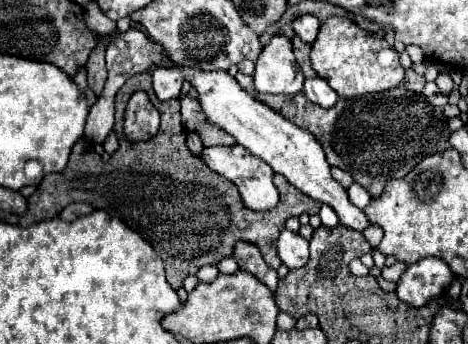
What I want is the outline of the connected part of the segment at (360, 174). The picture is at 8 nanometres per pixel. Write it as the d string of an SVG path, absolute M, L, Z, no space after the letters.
M394 87L388 91L380 91L374 95L362 95L362 97L352 97L352 99L338 99L334 107L324 109L314 105L312 101L306 99L304 93L296 93L296 95L256 95L258 101L266 103L270 109L274 109L276 113L280 113L282 117L288 117L292 123L308 129L324 147L326 159L332 167L340 167L348 173L352 173L354 181L360 183L362 187L366 187L370 191L372 197L378 197L386 185L386 181L390 179L398 179L398 177L406 177L410 173L412 167L416 167L424 157L434 155L434 153L442 153L448 147L448 137L450 137L450 129L446 123L446 117L442 113L440 107L434 107L428 103L428 99L424 95L412 93L408 89Z

